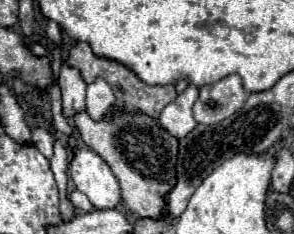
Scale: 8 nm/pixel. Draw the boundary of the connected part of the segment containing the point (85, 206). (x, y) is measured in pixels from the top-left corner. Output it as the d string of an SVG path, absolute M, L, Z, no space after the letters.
M73 190L71 192L71 202L79 208L79 210L83 210L83 212L91 212L93 210L93 204L87 200L87 196L85 194L81 194L79 190Z

